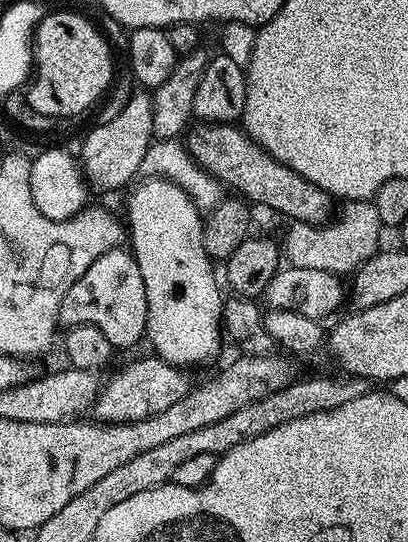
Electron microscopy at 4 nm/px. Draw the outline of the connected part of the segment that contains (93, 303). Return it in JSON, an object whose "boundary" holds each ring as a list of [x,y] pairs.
{"boundary":[[[120,247],[103,254],[103,258],[95,258],[95,262],[87,266],[83,278],[67,290],[61,303],[59,320],[65,326],[86,324],[103,330],[107,342],[111,342],[117,350],[129,348],[143,340],[147,326],[147,290],[132,251]]]}

